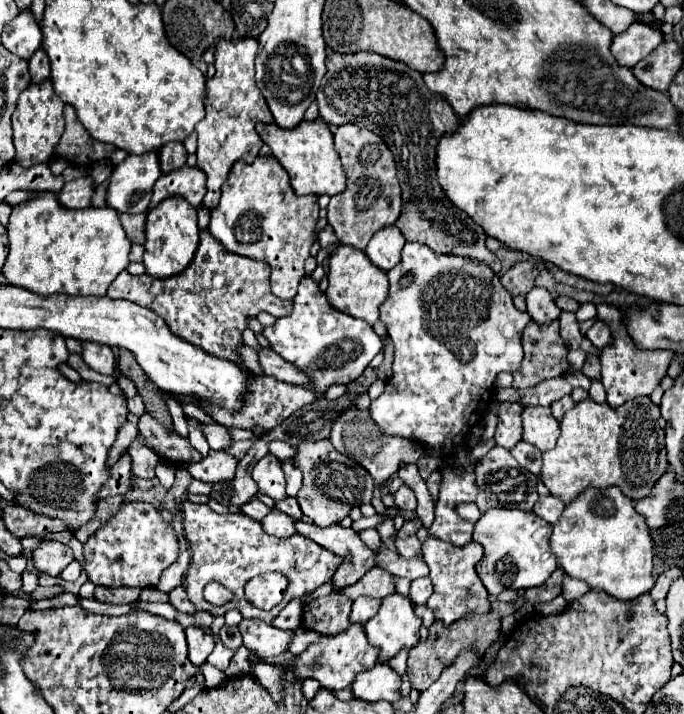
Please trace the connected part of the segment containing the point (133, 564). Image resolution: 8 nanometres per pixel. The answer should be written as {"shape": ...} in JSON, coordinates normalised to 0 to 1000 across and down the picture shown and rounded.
{"shape":[[[183,703],[174,717],[151,734],[121,765],[124,801],[136,818],[171,821],[230,821],[238,796],[256,787],[262,768],[250,734],[235,728],[232,714],[215,703]]]}

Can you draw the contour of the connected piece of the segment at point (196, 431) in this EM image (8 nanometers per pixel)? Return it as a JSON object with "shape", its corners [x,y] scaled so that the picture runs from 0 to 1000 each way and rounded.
{"shape":[[[273,583],[273,594],[276,594],[276,616],[279,616],[282,627],[288,627],[294,633],[294,639],[303,639],[306,622],[303,622],[303,613],[294,602],[297,594],[288,585],[279,585],[279,583]]]}

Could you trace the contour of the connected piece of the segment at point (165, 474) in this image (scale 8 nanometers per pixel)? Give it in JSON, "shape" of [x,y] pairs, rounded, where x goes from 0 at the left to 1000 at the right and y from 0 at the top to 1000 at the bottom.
{"shape":[[[230,650],[227,655],[227,667],[232,669],[235,681],[241,683],[250,683],[253,681],[253,672],[256,672],[256,655],[250,655],[250,650]]]}

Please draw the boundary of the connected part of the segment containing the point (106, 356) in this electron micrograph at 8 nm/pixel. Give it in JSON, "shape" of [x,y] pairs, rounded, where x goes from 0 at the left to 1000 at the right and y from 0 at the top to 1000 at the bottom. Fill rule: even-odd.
{"shape":[[[118,479],[118,485],[121,485],[118,499],[136,518],[148,524],[168,521],[168,496],[162,487],[156,487],[154,482],[139,482],[139,479]]]}

